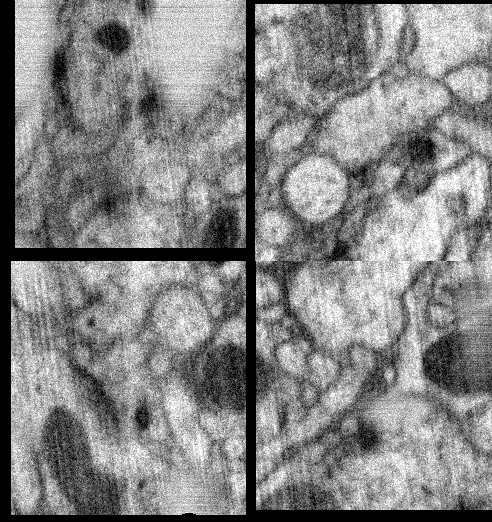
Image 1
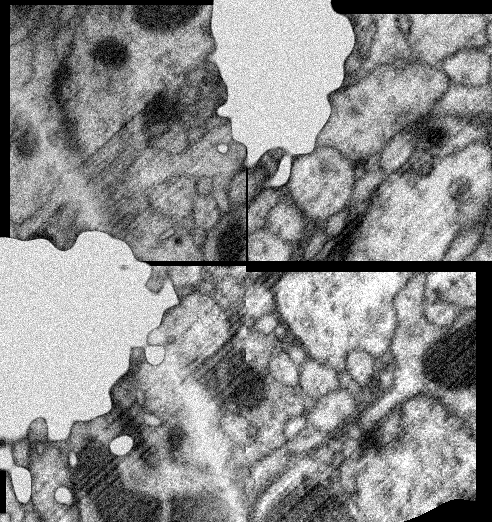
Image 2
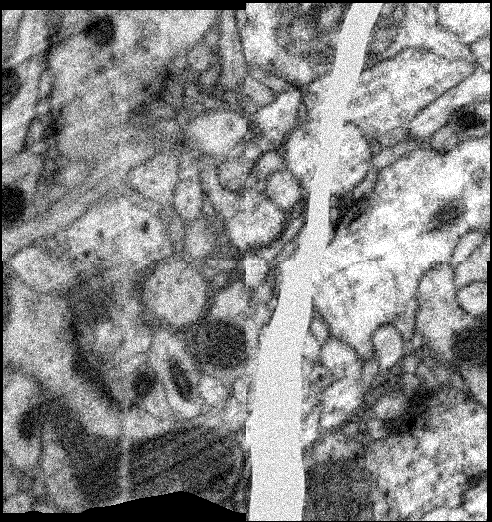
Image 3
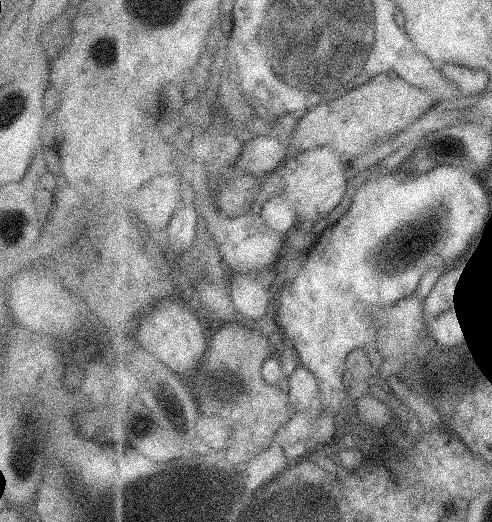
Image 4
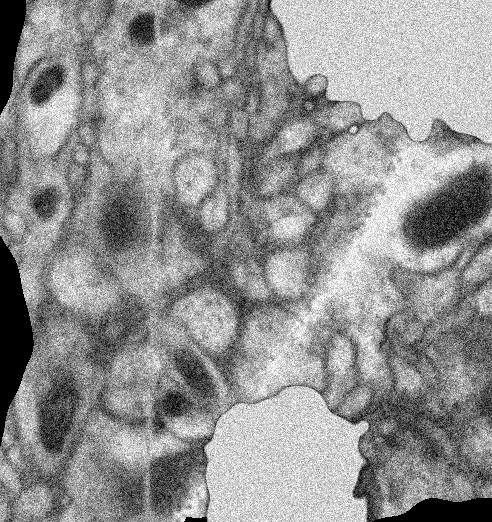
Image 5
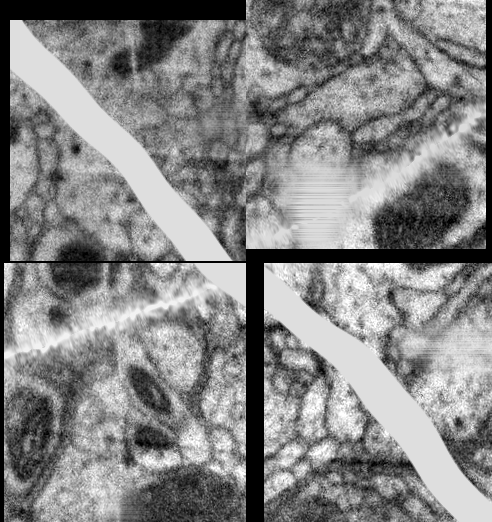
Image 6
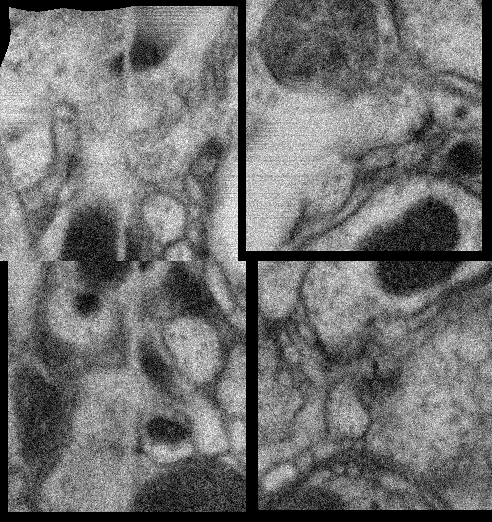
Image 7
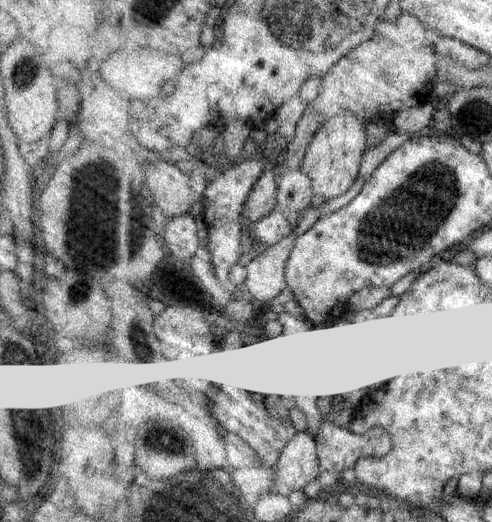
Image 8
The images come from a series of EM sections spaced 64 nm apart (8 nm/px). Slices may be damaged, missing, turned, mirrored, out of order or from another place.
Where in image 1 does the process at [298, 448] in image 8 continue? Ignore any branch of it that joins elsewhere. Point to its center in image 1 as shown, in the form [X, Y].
[326, 368]

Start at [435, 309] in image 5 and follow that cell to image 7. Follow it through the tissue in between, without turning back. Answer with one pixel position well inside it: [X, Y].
[387, 332]

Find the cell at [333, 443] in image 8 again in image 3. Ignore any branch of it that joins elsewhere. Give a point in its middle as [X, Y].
[366, 276]

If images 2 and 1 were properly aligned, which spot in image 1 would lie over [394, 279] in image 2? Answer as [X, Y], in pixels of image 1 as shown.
[403, 277]

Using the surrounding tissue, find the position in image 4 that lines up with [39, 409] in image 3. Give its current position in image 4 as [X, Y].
[32, 449]

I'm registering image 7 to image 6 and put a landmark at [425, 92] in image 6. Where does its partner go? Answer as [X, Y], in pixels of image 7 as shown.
[429, 123]

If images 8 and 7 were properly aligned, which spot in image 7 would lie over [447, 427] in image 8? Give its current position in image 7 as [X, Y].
[457, 415]

